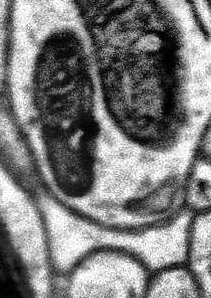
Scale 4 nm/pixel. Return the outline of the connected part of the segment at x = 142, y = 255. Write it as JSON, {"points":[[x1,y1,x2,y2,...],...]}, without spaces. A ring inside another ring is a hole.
{"points":[[53,196,39,197,37,204,41,218,45,222,45,230,48,232,50,255,57,273,69,274,88,256,104,250,132,254,153,273,172,267,186,266,189,263,191,228,194,219,191,211,183,210,184,212,180,214,175,213,172,216,175,217,170,222,166,222,162,226,146,228,136,236,135,231,131,229,107,226,103,222,84,217],[90,238,94,238,94,242,90,242]]}

